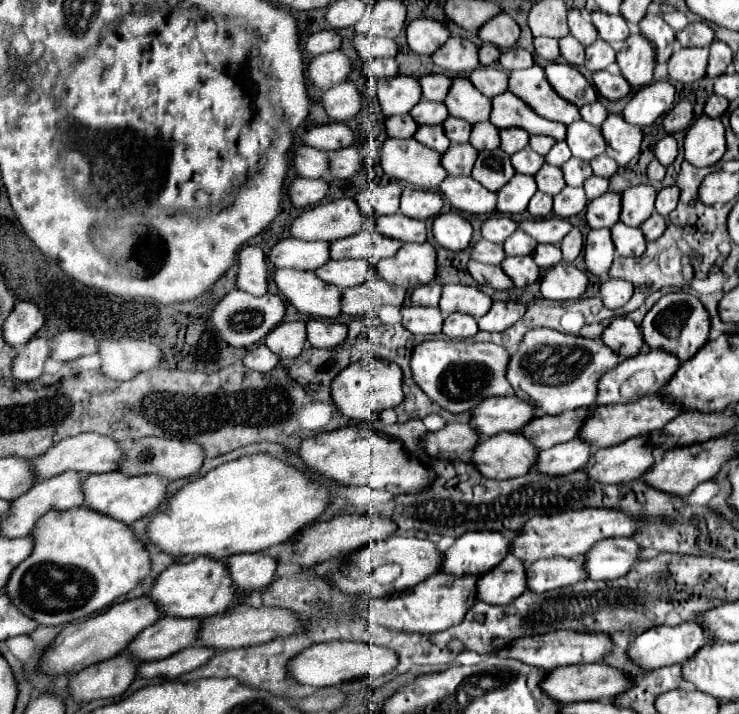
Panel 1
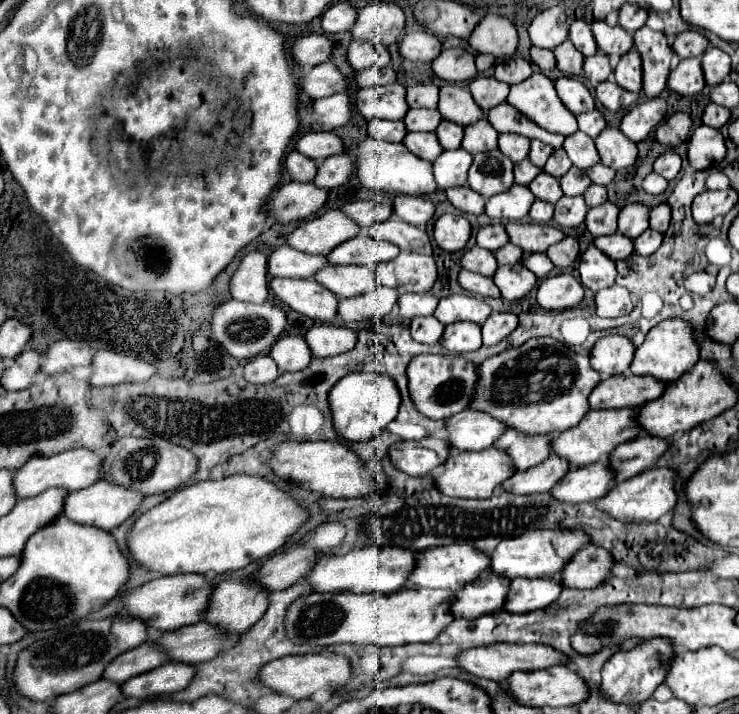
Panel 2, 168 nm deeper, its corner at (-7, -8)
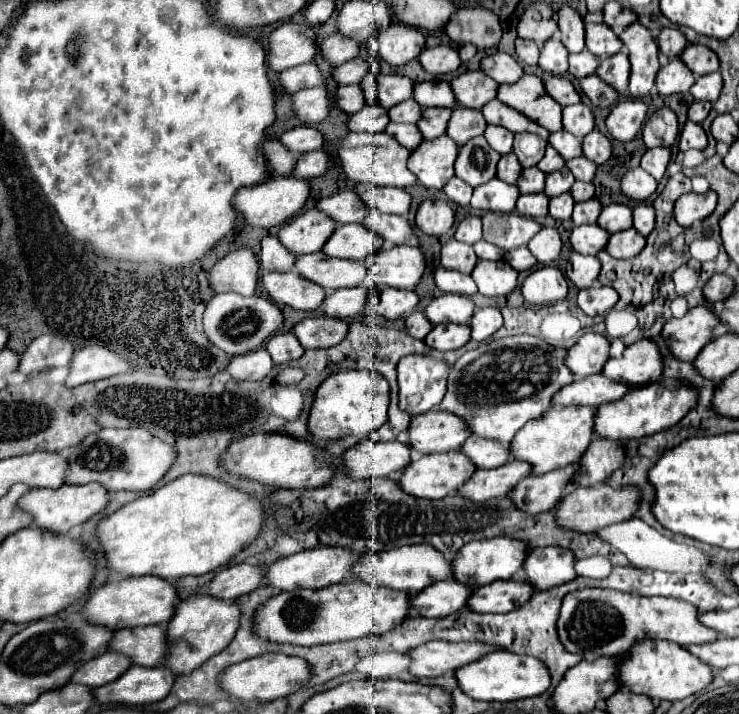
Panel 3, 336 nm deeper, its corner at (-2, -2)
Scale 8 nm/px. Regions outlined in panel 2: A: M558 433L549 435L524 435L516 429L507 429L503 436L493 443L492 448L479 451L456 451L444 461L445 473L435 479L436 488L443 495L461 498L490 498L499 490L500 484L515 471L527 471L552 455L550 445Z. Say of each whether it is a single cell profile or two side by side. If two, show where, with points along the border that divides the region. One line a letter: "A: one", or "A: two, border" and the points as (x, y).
A: two, border (493, 447), (498, 447), (511, 460), (516, 470)

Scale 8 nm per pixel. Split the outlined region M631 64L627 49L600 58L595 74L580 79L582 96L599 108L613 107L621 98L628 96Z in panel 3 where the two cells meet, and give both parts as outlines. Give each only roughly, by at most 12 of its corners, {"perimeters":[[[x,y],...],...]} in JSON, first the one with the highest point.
{"perimeters":[[[627,49],[600,58],[595,74],[628,96],[631,64]],[[597,74],[580,79],[582,96],[599,108],[613,107],[618,92]]]}

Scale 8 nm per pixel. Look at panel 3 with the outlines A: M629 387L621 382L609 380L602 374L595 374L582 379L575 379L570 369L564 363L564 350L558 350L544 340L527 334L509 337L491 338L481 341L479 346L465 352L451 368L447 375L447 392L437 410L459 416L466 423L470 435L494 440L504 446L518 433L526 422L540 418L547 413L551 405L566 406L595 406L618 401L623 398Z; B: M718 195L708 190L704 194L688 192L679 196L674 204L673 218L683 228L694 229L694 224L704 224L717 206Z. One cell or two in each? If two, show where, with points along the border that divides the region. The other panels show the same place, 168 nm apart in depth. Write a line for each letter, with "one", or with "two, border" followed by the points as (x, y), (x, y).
A: two, border (574, 378), (551, 398), (551, 404)
B: one

